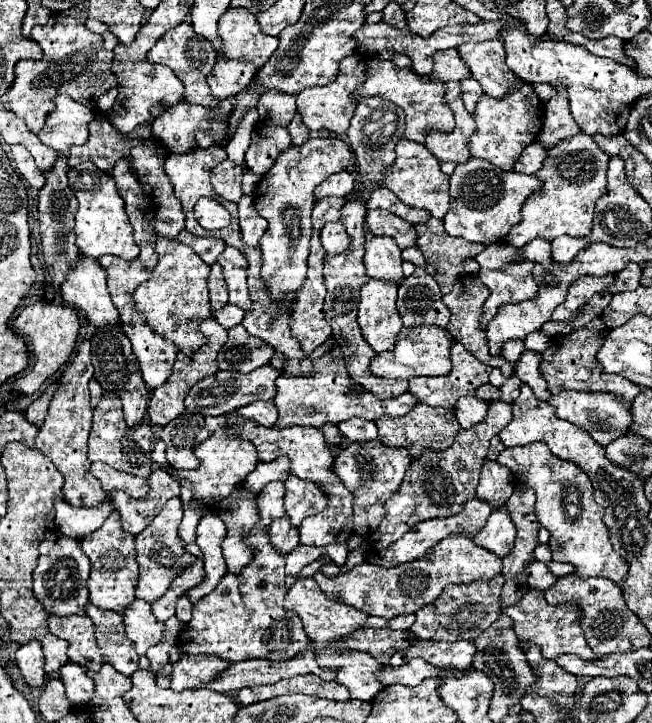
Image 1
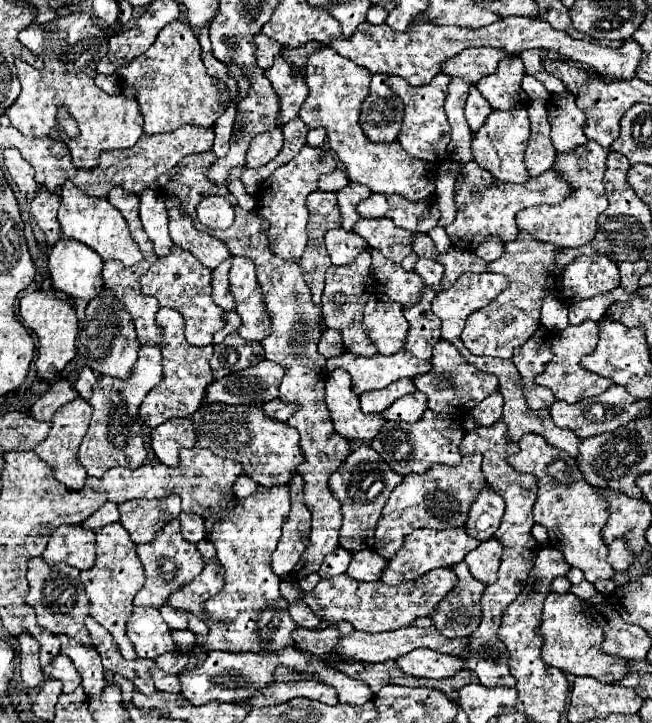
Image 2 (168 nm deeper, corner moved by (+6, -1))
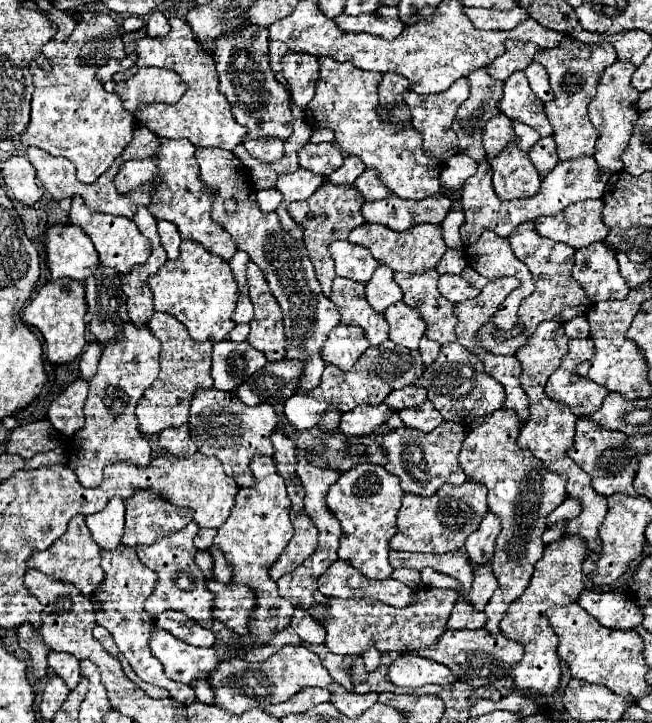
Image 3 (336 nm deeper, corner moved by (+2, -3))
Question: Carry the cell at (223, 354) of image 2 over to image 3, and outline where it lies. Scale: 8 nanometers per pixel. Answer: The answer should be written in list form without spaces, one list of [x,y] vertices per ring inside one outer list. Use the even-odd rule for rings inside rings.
[[[215,342],[213,370],[217,390],[235,390],[245,378],[265,366],[265,356],[249,346],[249,342]]]

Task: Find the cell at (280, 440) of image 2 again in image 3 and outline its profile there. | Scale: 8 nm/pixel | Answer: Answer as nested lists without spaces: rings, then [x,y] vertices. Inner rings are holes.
[[[217,388],[197,390],[191,410],[189,410],[189,428],[191,438],[205,456],[215,456],[221,460],[225,474],[229,474],[237,486],[253,486],[253,474],[249,472],[249,462],[255,454],[273,456],[271,434],[275,432],[279,416],[271,404],[247,406],[233,392],[223,392]]]

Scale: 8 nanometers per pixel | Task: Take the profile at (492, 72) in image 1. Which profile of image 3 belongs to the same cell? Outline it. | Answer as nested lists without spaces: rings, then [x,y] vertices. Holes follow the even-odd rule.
[[[523,70],[513,72],[511,78],[505,80],[503,98],[501,98],[499,106],[507,118],[517,120],[517,122],[525,122],[527,126],[537,130],[537,134],[541,134],[541,136],[553,134],[553,128],[547,120],[543,102],[531,92]]]

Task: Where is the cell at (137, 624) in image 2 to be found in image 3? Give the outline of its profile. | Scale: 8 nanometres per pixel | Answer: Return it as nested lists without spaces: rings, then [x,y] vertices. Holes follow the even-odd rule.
[[[157,626],[153,628],[153,638],[149,642],[149,648],[163,664],[167,678],[183,682],[187,686],[193,686],[195,680],[209,682],[209,674],[217,670],[217,662],[221,662],[215,648],[189,646],[173,638],[169,632],[159,630]]]

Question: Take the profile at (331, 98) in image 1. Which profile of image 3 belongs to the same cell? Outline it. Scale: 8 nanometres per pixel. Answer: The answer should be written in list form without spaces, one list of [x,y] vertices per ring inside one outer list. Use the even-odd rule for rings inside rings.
[[[319,58],[319,64],[321,70],[315,86],[315,96],[305,108],[309,126],[331,128],[341,152],[355,154],[365,162],[367,168],[379,170],[379,176],[387,184],[389,192],[411,200],[423,200],[437,194],[441,190],[441,164],[425,154],[421,132],[411,124],[389,124],[377,116],[377,86],[383,74],[359,70],[353,64],[341,64],[333,58]]]

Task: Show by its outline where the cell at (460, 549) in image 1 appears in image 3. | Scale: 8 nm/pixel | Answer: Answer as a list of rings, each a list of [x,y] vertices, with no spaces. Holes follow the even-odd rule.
[[[421,588],[415,592],[415,602],[405,608],[395,608],[371,598],[361,600],[339,600],[329,598],[327,606],[315,606],[311,610],[313,618],[321,618],[327,626],[325,646],[333,654],[341,656],[363,656],[369,648],[377,648],[381,654],[407,654],[421,648],[429,648],[447,630],[447,620],[457,602],[459,594],[455,590],[441,588]]]

